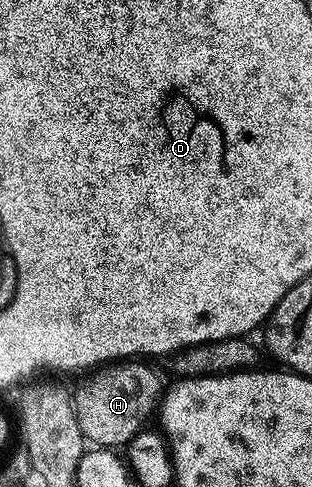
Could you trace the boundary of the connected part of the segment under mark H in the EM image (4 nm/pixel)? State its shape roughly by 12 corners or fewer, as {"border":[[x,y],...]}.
{"border":[[123,361],[73,396],[95,448],[123,449],[161,412],[166,375]]}

